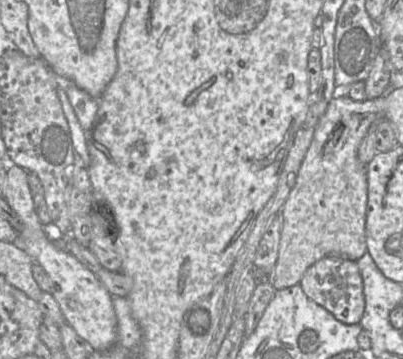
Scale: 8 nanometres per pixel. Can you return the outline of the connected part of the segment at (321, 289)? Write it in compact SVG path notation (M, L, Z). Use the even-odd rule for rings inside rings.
M325 257L311 265L299 285L305 295L330 312L338 321L352 325L361 321L365 310L363 281L356 261Z

